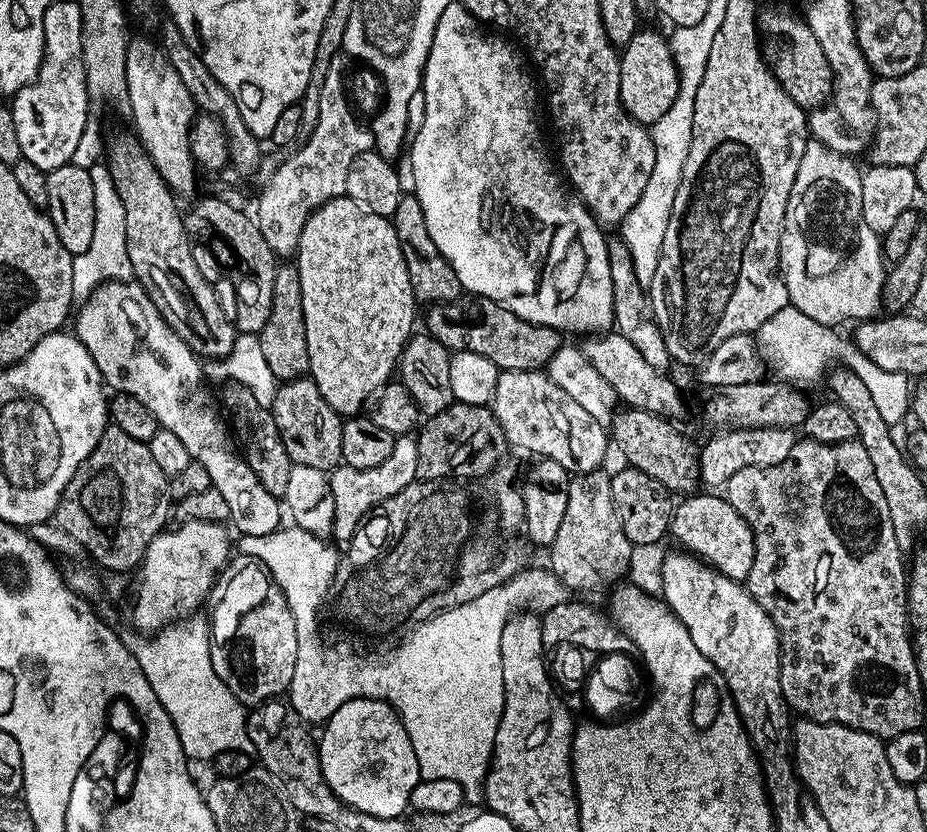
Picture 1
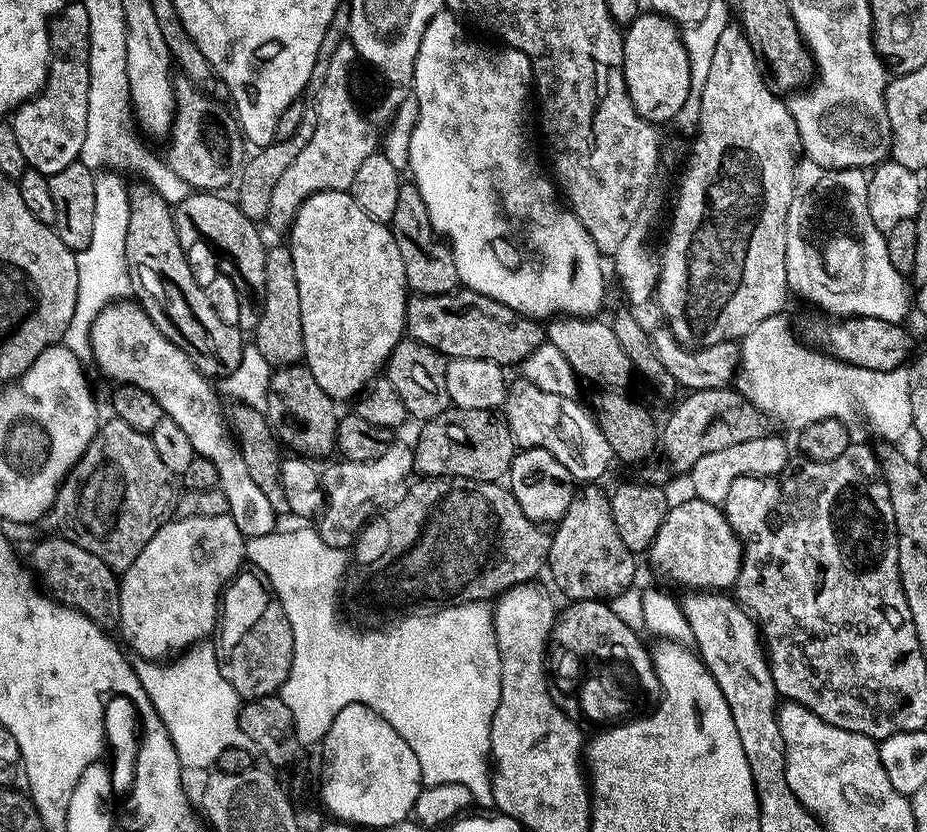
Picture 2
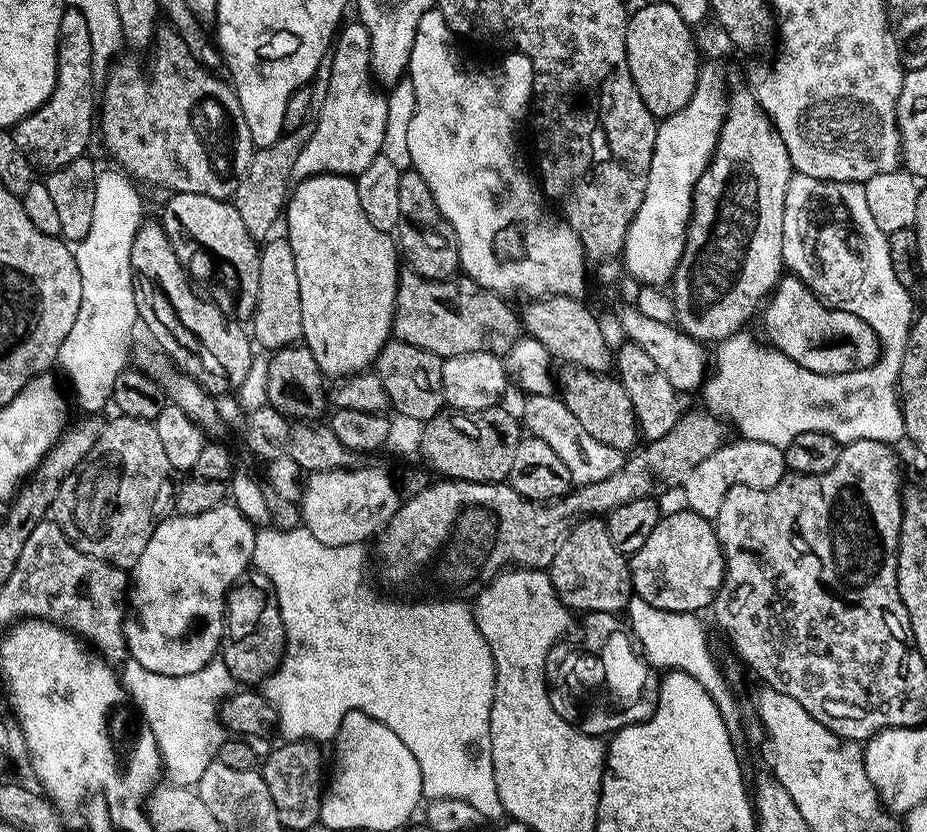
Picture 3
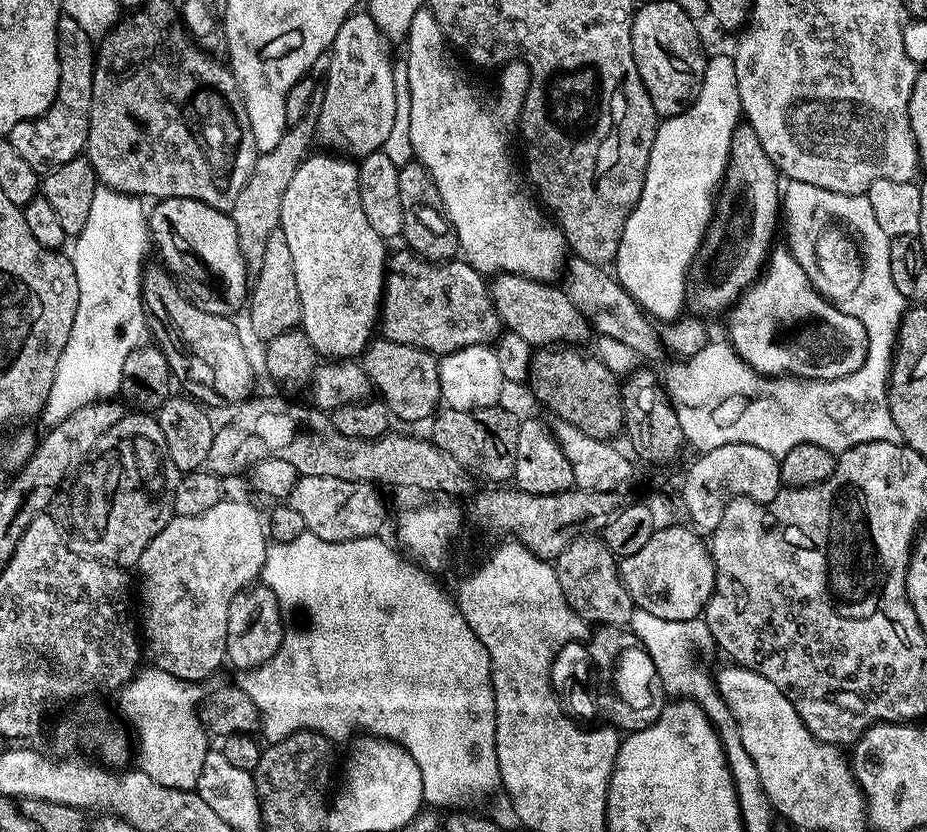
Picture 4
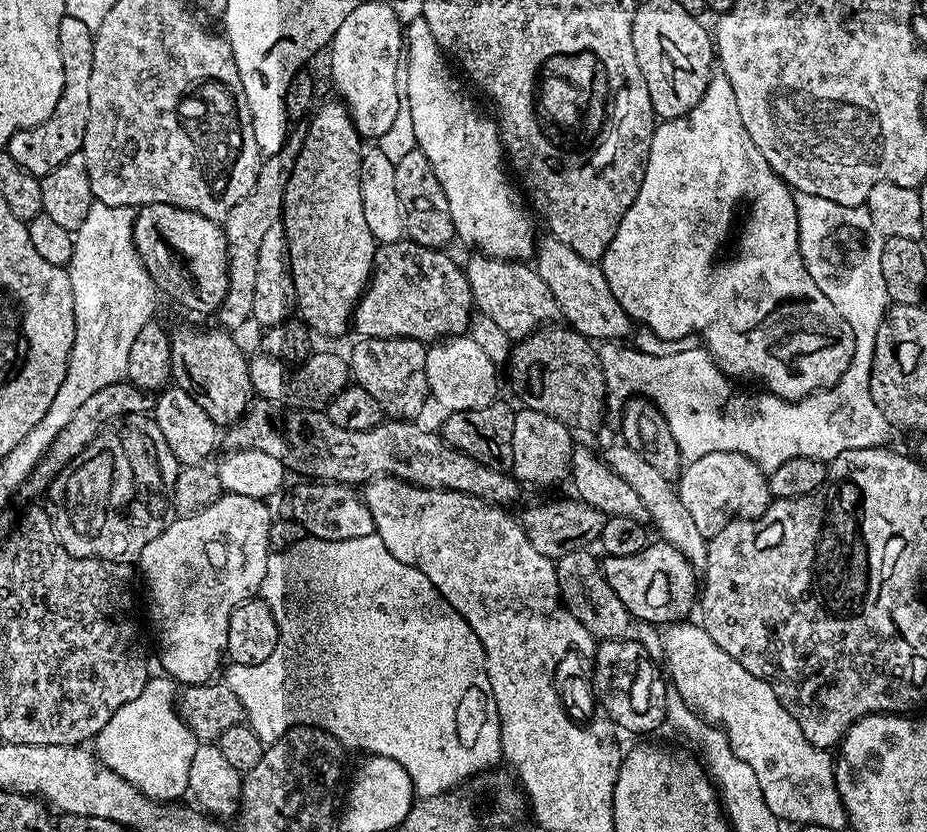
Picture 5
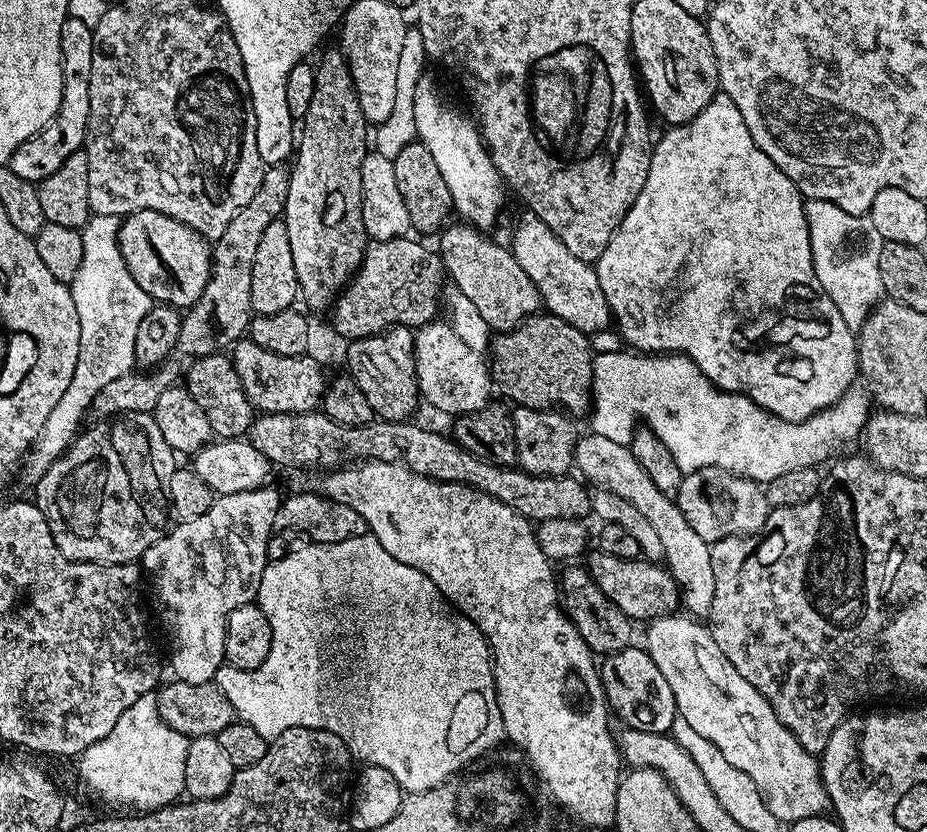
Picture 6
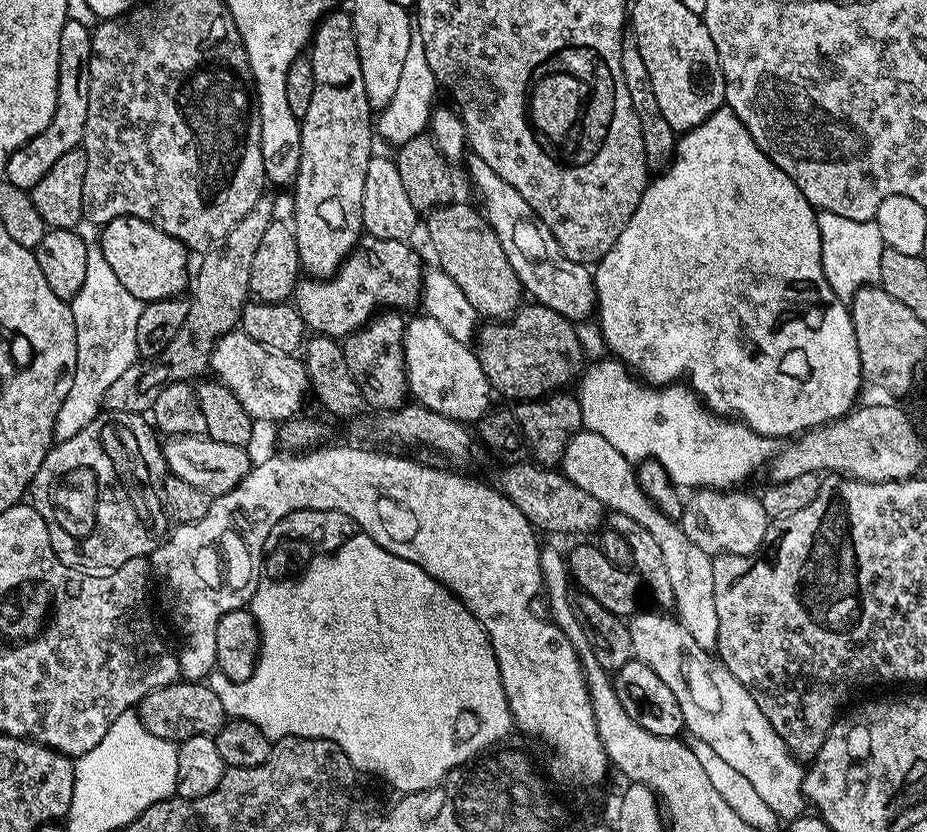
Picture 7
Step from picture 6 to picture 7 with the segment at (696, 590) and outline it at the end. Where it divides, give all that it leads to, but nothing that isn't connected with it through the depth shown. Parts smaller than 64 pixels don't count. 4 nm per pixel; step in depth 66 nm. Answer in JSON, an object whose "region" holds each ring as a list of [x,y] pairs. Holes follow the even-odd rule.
{"region":[[[581,430],[574,434],[574,438],[570,438],[564,456],[560,459],[559,467],[564,476],[570,478],[570,482],[574,482],[574,486],[582,486],[582,490],[586,490],[586,494],[594,494],[594,498],[598,498],[598,502],[602,502],[605,509],[611,513],[626,514],[628,518],[634,518],[640,526],[646,526],[646,531],[656,539],[658,546],[662,549],[666,571],[670,577],[670,587],[674,590],[675,619],[679,620],[682,626],[686,626],[686,630],[690,630],[690,636],[694,638],[694,642],[698,642],[698,646],[709,650],[715,649],[718,642],[718,610],[714,606],[713,557],[708,556],[706,550],[694,546],[694,542],[690,542],[690,538],[682,531],[679,523],[671,520],[665,512],[658,510],[658,506],[654,506],[654,502],[650,502],[650,498],[646,498],[636,477],[637,469],[634,467],[633,461],[628,460],[618,450],[614,450],[614,446],[610,446],[610,442],[606,442],[606,438],[602,438],[602,434]]]}

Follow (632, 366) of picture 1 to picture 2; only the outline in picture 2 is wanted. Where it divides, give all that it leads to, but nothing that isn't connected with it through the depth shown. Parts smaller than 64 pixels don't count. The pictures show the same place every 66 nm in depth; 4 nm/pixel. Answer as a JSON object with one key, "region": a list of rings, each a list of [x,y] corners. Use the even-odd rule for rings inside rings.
{"region":[[[561,314],[549,324],[552,325],[547,325],[546,328],[547,343],[562,350],[566,362],[570,362],[577,377],[585,381],[597,380],[598,383],[605,384],[605,389],[608,390],[624,390],[629,387],[627,384],[634,377],[634,369],[626,350],[622,350],[622,342],[618,342],[618,334],[614,334],[611,323],[603,324],[600,318]]]}

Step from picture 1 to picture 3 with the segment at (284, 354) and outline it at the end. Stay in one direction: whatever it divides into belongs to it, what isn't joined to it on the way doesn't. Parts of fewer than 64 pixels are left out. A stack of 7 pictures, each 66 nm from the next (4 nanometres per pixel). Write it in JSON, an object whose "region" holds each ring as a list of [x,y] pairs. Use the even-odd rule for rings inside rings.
{"region":[[[269,238],[263,241],[260,248],[258,302],[256,303],[256,313],[250,321],[250,332],[255,343],[259,347],[261,344],[262,347],[268,348],[267,350],[285,348],[291,344],[301,343],[304,334],[302,330],[302,294],[298,294],[298,270],[294,267],[294,250],[290,250],[290,242],[287,238],[280,238],[280,240]]]}

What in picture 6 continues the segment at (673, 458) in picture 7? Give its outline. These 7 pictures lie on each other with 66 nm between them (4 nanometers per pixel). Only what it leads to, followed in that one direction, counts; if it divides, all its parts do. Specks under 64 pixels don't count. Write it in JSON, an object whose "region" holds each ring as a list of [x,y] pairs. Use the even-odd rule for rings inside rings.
{"region":[[[639,350],[595,353],[592,358],[594,399],[590,405],[591,431],[602,438],[610,438],[610,442],[631,445],[633,434],[643,422],[670,450],[670,454],[674,454],[674,462],[678,462],[681,472],[687,474],[703,468],[721,468],[763,486],[778,478],[778,474],[786,474],[786,470],[823,465],[823,460],[832,451],[852,444],[848,436],[852,436],[855,441],[861,439],[864,430],[860,424],[868,427],[870,400],[863,391],[860,393],[858,388],[849,388],[821,410],[824,416],[832,416],[832,428],[828,428],[828,432],[836,432],[836,436],[832,436],[832,440],[820,440],[820,420],[824,420],[824,416],[819,412],[799,422],[772,416],[765,408],[756,405],[750,397],[717,388],[688,356],[645,354]]]}

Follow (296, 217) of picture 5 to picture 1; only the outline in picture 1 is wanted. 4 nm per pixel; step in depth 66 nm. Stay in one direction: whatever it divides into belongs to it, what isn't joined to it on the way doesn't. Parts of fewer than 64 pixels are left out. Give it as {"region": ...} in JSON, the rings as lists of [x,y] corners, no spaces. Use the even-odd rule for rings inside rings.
{"region":[[[342,195],[323,204],[308,219],[302,232],[300,245],[294,253],[294,263],[298,270],[298,278],[302,278],[302,314],[306,322],[306,350],[310,354],[310,362],[308,363],[310,378],[316,383],[318,390],[322,390],[322,398],[326,398],[326,402],[330,402],[330,406],[334,406],[334,410],[339,412],[341,417],[351,418],[367,405],[374,393],[380,391],[385,384],[393,379],[400,362],[400,356],[404,353],[405,346],[408,345],[408,339],[414,335],[412,323],[416,320],[418,301],[410,286],[410,274],[406,266],[406,258],[402,254],[402,246],[398,246],[398,234],[389,217],[370,214],[359,208],[351,198]]]}

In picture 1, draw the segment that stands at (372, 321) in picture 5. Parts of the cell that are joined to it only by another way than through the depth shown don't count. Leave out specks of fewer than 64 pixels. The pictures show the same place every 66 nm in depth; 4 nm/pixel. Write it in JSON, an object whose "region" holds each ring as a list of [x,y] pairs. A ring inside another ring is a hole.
{"region":[[[461,298],[451,300],[449,304],[433,304],[427,312],[427,335],[452,352],[482,354],[482,358],[490,358],[490,362],[506,372],[543,369],[562,346],[561,333],[557,329],[526,322],[493,300]]]}

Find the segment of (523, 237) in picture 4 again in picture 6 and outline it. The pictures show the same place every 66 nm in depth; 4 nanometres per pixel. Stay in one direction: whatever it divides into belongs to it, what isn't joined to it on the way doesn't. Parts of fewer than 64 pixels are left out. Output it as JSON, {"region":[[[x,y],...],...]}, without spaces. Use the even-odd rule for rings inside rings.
{"region":[[[430,76],[420,77],[414,94],[414,126],[419,143],[434,154],[434,162],[438,162],[442,178],[446,186],[450,186],[455,215],[474,228],[492,230],[488,228],[495,226],[504,208],[505,181],[500,179],[500,171],[494,166],[477,121],[471,115],[463,116],[454,105],[447,104]]]}

